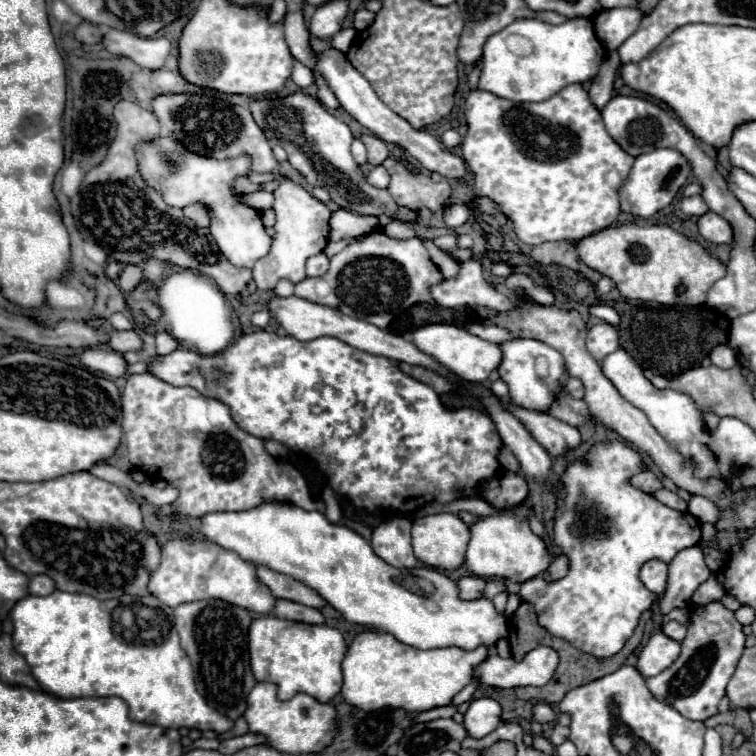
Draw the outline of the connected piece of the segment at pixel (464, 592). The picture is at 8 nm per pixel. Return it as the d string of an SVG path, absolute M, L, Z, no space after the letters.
M464 576L456 584L458 584L458 592L460 592L462 600L476 600L482 596L486 582L482 578L476 578L476 576Z

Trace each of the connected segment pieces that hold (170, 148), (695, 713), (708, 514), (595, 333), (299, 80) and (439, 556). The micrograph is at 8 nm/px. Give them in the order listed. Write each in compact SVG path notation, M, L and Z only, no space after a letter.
M160 136L148 142L136 144L138 172L142 180L160 192L164 202L174 208L186 208L202 202L210 214L210 234L216 240L220 252L238 268L254 268L256 260L270 252L272 238L266 234L262 216L256 208L240 202L236 192L236 180L252 174L252 158L240 154L228 160L216 160L206 154L188 150L174 136Z
M722 602L694 606L688 622L688 634L682 642L682 652L672 666L658 676L646 680L648 690L656 700L670 704L688 720L706 720L718 714L718 704L726 694L726 684L732 678L738 660L746 648L742 624Z
M692 496L688 502L688 512L696 516L700 522L710 522L710 524L716 524L720 518L720 508L704 496Z
M596 324L588 330L588 338L586 338L586 348L588 352L602 362L608 354L618 350L618 330L610 324Z
M294 62L294 70L292 70L292 80L300 86L300 88L308 88L314 84L314 74L300 62Z
M434 514L416 518L412 524L412 548L418 560L422 560L430 568L440 570L456 570L464 564L466 546L470 542L470 528L456 514Z

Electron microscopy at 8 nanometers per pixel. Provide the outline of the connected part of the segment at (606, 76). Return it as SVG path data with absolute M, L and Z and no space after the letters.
M610 52L606 66L600 66L598 76L590 82L590 100L594 102L594 106L598 110L602 110L606 106L606 102L612 98L612 82L616 78L616 72L620 68L620 58L616 52Z

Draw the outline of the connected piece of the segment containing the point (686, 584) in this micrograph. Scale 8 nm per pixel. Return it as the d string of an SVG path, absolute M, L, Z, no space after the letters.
M690 546L680 550L668 564L668 588L660 598L662 614L672 608L684 608L690 604L696 588L710 578L710 568L704 564L704 554L700 546Z

